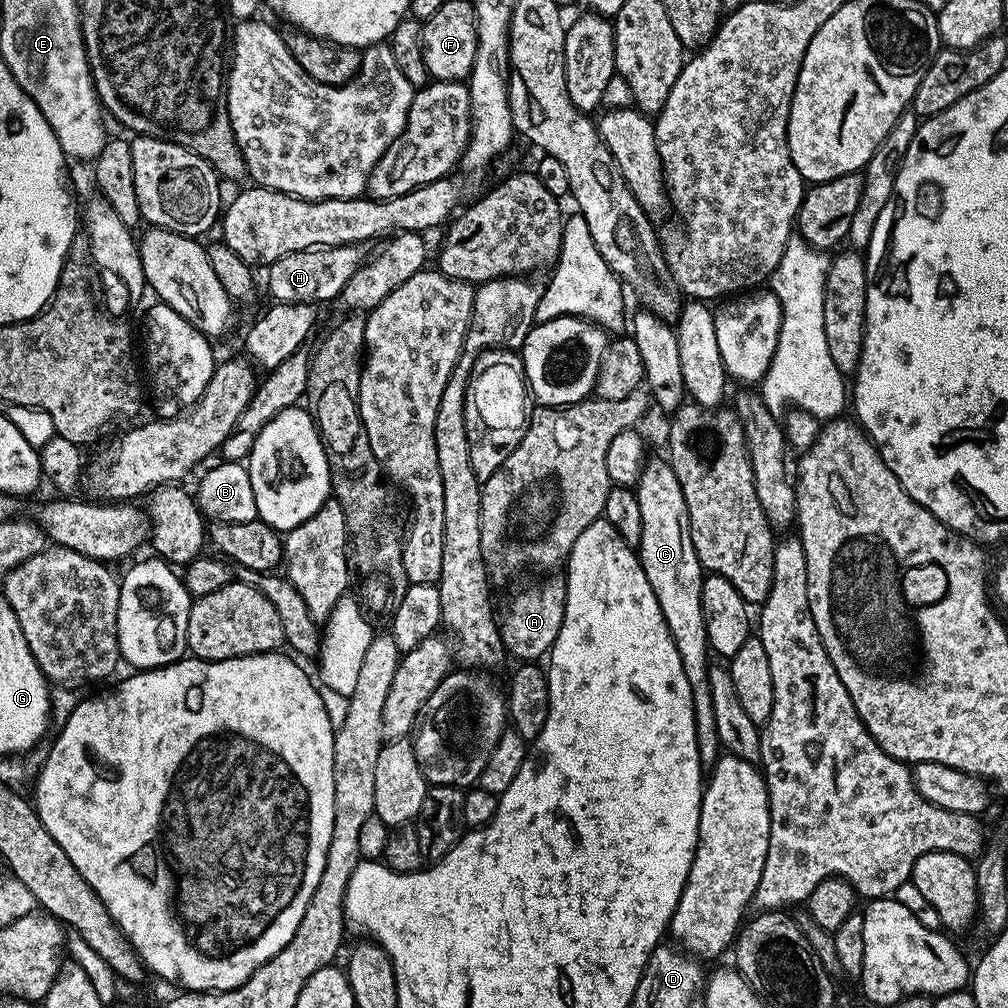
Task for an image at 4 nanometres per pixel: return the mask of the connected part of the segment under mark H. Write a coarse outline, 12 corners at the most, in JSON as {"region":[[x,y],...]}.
{"region":[[364,244],[307,248],[267,265],[281,304],[333,300],[366,259]]}

